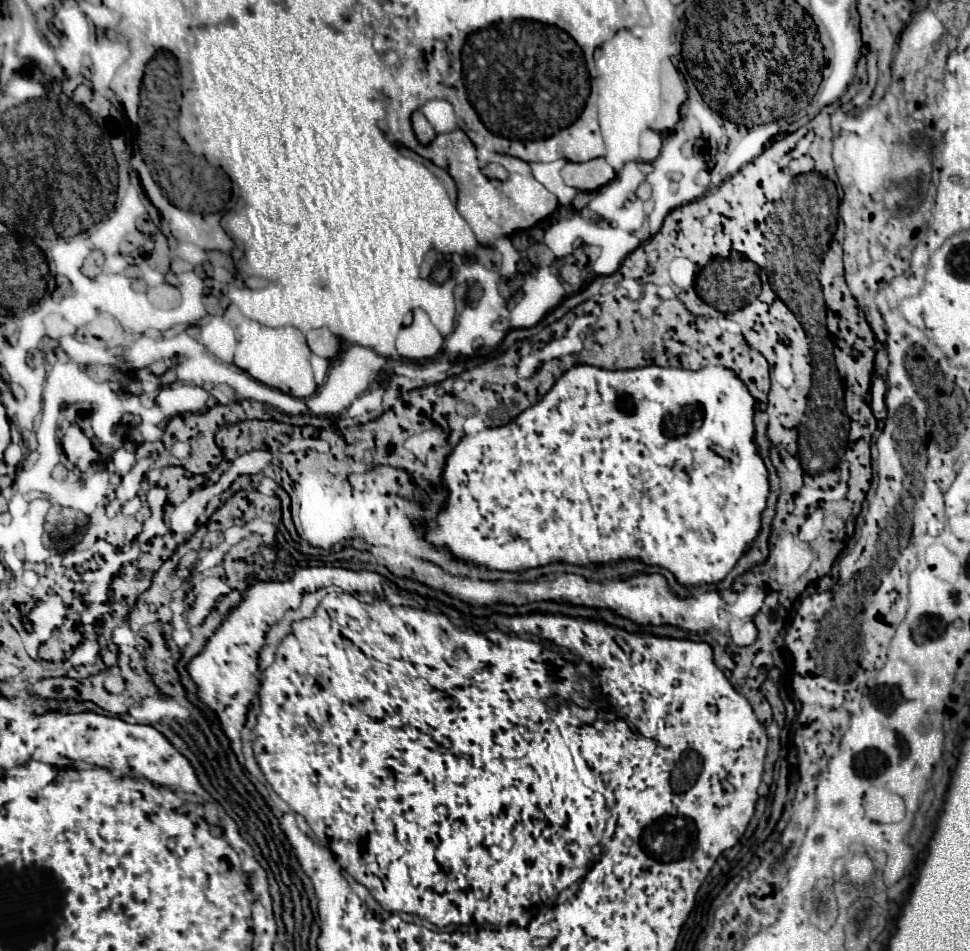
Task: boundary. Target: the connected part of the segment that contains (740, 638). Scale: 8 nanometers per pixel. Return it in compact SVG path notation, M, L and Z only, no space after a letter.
M732 620L730 622L730 636L736 646L750 646L758 636L758 628L752 620L748 620L748 622Z

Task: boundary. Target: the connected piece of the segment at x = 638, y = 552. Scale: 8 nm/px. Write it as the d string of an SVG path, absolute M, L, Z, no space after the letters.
M574 366L554 388L530 410L524 410L508 426L486 428L476 436L464 436L446 460L444 482L450 490L448 508L438 514L426 528L426 540L434 546L448 546L454 556L494 570L526 570L550 562L600 564L620 558L638 558L646 564L668 568L682 584L714 584L736 566L748 544L760 530L760 514L768 498L768 470L760 460L754 444L754 400L748 396L742 380L726 368L704 368L698 372L684 368L644 366L636 370L604 370L596 366Z

